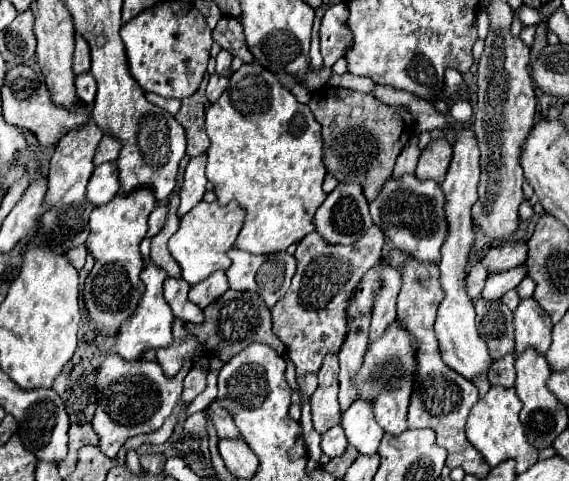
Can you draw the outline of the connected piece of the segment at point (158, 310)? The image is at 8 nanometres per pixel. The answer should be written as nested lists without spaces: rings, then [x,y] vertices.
[[[154,265],[146,267],[142,271],[142,281],[146,285],[146,291],[142,295],[142,301],[136,309],[136,315],[130,317],[122,327],[120,327],[120,333],[118,333],[118,345],[116,345],[116,351],[118,355],[124,359],[124,361],[136,361],[140,359],[148,349],[166,349],[172,345],[172,321],[174,321],[174,315],[172,315],[172,309],[170,305],[166,303],[164,299],[164,293],[162,293],[162,285],[166,281],[166,273],[162,269],[156,269]]]

